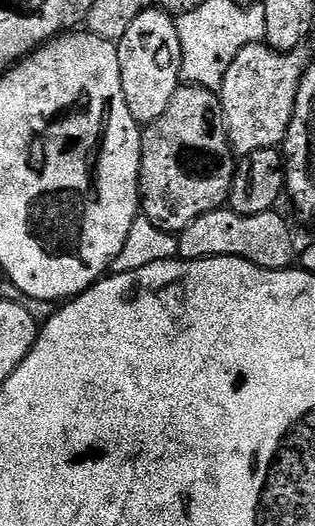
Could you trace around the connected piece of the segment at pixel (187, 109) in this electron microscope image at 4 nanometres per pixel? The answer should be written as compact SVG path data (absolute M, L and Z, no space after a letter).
M185 84L177 89L170 107L166 107L158 120L143 130L140 146L142 213L157 229L176 235L202 215L225 208L228 193L232 190L234 150L228 144L228 134L224 132L220 120L219 96L211 89Z

